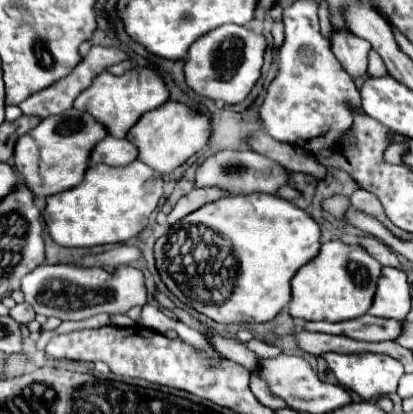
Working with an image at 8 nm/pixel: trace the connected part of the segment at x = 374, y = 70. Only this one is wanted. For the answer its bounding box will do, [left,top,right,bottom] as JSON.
[367,49,387,77]

